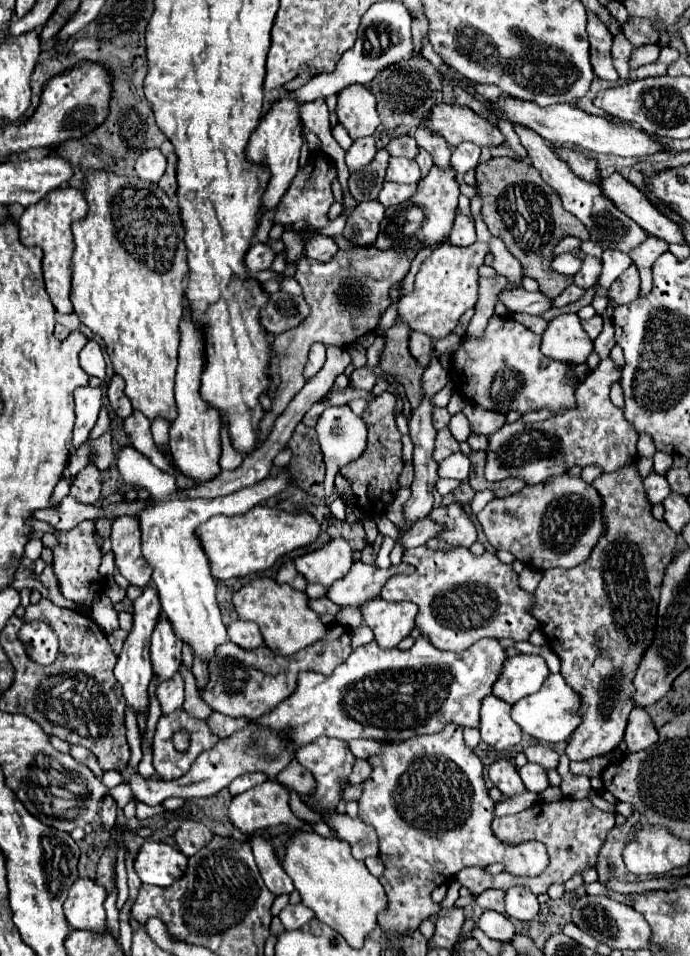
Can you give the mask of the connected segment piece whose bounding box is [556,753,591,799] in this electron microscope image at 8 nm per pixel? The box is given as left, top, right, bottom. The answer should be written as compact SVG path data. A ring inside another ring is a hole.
M566 753L560 755L559 764L556 768L561 777L560 789L564 797L572 799L583 799L591 790L590 778L583 775L576 775L570 771L569 758Z

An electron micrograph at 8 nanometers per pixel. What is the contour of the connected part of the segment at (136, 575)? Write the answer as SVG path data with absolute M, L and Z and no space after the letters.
M117 517L111 527L111 543L115 565L121 575L131 585L145 587L151 581L151 567L141 555L139 521L135 521L135 517Z

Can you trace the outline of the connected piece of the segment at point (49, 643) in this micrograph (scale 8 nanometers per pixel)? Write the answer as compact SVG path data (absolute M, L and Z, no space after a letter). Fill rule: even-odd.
M31 621L25 623L19 631L19 639L29 645L29 657L35 663L49 665L57 657L57 637L43 621Z

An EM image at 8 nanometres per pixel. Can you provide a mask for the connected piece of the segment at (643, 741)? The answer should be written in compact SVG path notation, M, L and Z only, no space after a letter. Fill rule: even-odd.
M637 707L631 711L623 739L627 743L627 753L637 753L657 743L657 729L645 709Z

